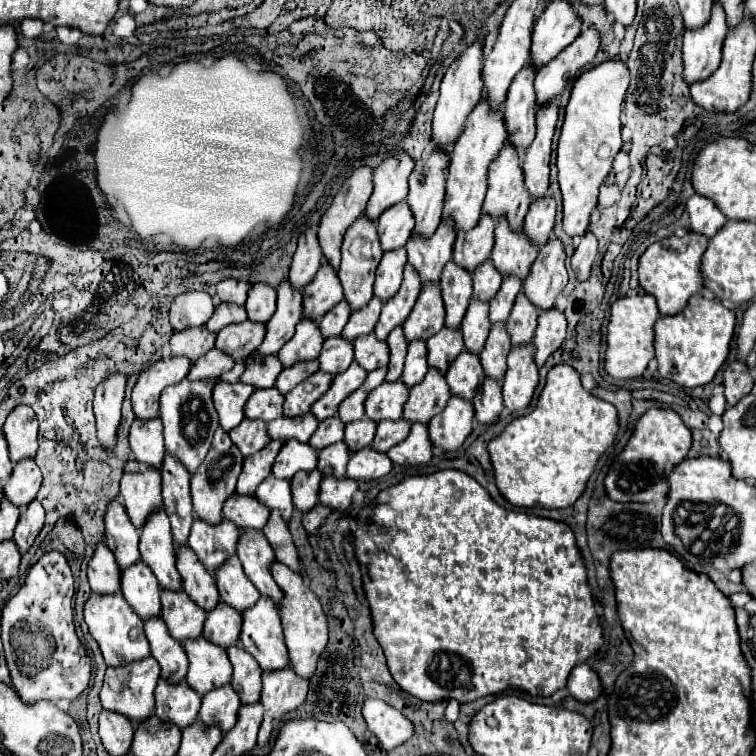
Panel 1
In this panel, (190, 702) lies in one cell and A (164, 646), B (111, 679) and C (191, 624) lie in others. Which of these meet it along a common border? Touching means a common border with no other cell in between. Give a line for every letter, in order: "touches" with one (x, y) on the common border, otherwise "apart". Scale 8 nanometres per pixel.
A: touches (170, 681)
B: touches (154, 695)
C: apart

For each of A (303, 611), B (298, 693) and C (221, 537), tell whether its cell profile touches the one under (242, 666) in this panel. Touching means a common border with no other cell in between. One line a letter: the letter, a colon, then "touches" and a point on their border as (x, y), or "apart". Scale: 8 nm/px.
A: apart
B: touches (261, 684)
C: apart

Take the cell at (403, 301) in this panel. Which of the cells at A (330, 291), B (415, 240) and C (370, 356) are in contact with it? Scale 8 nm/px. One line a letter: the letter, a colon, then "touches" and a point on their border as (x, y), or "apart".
A: apart
B: touches (416, 271)
C: touches (378, 337)

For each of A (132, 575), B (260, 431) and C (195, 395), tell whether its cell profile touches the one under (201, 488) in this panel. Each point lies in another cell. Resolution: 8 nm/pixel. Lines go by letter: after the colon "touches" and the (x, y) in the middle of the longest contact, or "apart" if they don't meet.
A: apart
B: touches (235, 444)
C: touches (208, 450)

